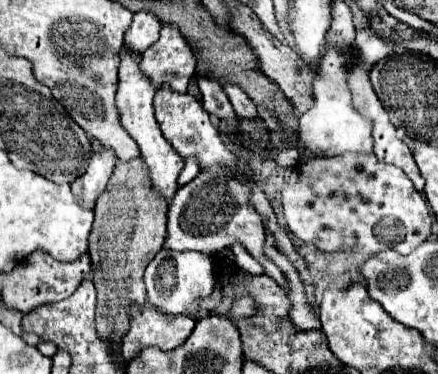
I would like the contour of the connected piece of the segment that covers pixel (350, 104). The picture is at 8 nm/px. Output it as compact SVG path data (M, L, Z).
M366 23L366 27L356 29L356 37L354 43L350 45L348 53L346 47L340 45L338 35L332 33L324 55L320 57L320 65L316 69L316 77L314 77L314 85L312 85L312 97L314 97L314 105L300 115L300 141L302 141L302 149L306 153L312 155L324 155L324 157L334 157L334 155L342 155L342 153L372 153L372 137L370 137L370 121L366 121L366 117L362 117L358 113L358 109L354 109L354 99L352 93L348 89L348 77L352 67L356 65L364 65L366 71L370 71L370 67L390 55L398 45L394 45L394 41L386 41L384 37L376 37L376 33L370 29L370 23Z

